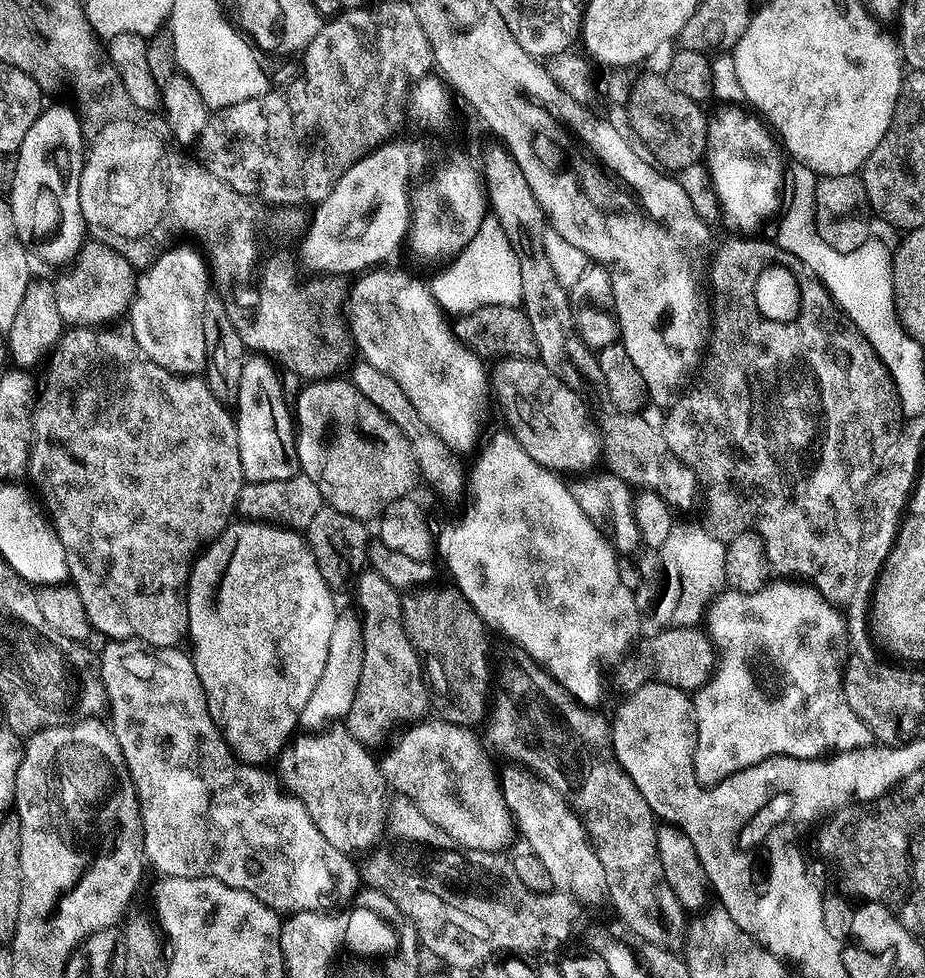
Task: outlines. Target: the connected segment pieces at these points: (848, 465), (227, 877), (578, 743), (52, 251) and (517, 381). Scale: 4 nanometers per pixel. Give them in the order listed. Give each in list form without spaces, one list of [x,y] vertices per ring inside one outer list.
[[[771,239],[728,240],[721,248],[719,245],[710,262],[710,311],[712,331],[698,379],[691,387],[681,392],[671,408],[663,413],[662,431],[666,438],[666,446],[670,446],[670,450],[674,450],[674,454],[680,460],[685,460],[696,471],[703,495],[708,495],[706,524],[713,536],[727,542],[733,540],[740,532],[754,531],[760,535],[766,546],[768,562],[773,573],[780,572],[776,574],[807,582],[834,605],[851,605],[856,598],[856,583],[860,577],[860,544],[866,531],[865,521],[864,524],[860,521],[860,499],[863,496],[865,499],[872,478],[884,460],[886,450],[890,450],[902,427],[900,399],[896,397],[894,382],[884,363],[878,358],[874,346],[870,346],[868,339],[835,304],[832,295],[824,288],[824,283],[801,260],[794,258],[794,254],[782,250]]]
[[[108,640],[104,652],[99,653],[100,677],[108,695],[106,705],[107,715],[112,715],[110,727],[118,746],[124,755],[128,773],[136,787],[136,801],[140,803],[140,821],[142,822],[142,838],[144,839],[144,858],[160,871],[161,877],[174,878],[214,878],[218,882],[226,882],[226,886],[234,886],[238,890],[246,890],[246,894],[254,894],[258,902],[272,908],[278,914],[294,912],[323,912],[336,910],[344,904],[362,885],[362,876],[351,855],[326,842],[322,830],[314,826],[314,818],[302,806],[302,802],[287,791],[275,771],[267,772],[267,767],[258,764],[248,764],[241,760],[231,746],[224,741],[220,727],[210,718],[210,710],[206,702],[206,694],[202,690],[202,682],[198,682],[198,670],[194,670],[191,655],[183,647],[163,648],[147,644],[145,640]]]
[[[535,662],[506,669],[504,692],[508,695],[500,702],[504,712],[497,714],[488,732],[493,746],[554,786],[580,813],[598,862],[606,870],[607,899],[612,899],[621,922],[640,942],[683,953],[690,916],[666,882],[656,837],[658,818],[616,761],[609,721],[577,702]]]
[[[50,104],[30,126],[26,138],[22,138],[22,146],[14,154],[12,193],[7,193],[6,199],[24,245],[46,263],[64,266],[76,256],[86,239],[86,213],[80,207],[80,175],[86,145],[77,109]]]
[[[504,358],[490,376],[490,384],[508,414],[507,425],[522,444],[526,454],[543,468],[557,474],[564,472],[584,472],[596,464],[596,455],[602,448],[598,428],[592,425],[588,404],[581,393],[575,392],[566,382],[562,382],[539,358]]]

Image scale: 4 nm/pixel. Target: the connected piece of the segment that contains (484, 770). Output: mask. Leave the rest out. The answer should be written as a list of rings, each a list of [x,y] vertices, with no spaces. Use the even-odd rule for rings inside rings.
[[[435,718],[429,724],[416,722],[408,728],[392,744],[392,749],[378,763],[384,781],[397,797],[414,802],[438,830],[446,830],[454,842],[458,842],[468,850],[483,852],[504,852],[507,844],[514,836],[514,817],[504,800],[501,781],[492,773],[492,766],[480,753],[480,740],[471,728],[460,724],[452,724],[443,718]]]

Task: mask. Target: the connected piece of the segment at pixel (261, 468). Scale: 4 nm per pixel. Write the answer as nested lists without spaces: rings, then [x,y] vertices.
[[[260,354],[245,359],[242,382],[238,382],[234,408],[238,454],[242,458],[245,481],[274,482],[278,478],[297,475],[300,472],[300,463],[296,449],[294,416],[290,411],[289,401],[284,399],[280,375],[271,359]]]

